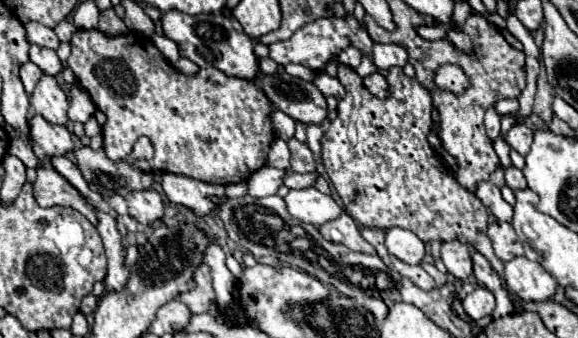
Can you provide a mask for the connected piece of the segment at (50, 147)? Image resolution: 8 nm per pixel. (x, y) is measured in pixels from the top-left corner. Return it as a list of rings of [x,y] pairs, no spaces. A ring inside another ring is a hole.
[[[35,115],[29,121],[29,147],[33,149],[39,167],[51,165],[51,157],[57,155],[67,155],[73,151],[73,141],[67,131],[67,127],[61,125],[51,125],[43,121],[43,117]]]

